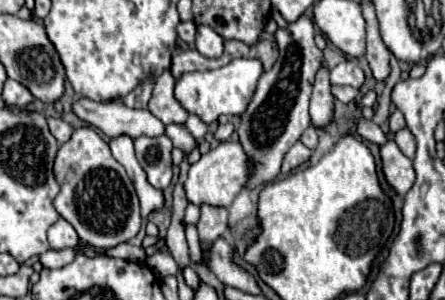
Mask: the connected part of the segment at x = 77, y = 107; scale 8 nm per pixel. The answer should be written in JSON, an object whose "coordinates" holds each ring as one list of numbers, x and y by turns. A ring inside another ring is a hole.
{"coordinates":[[82,97,72,103,72,111,82,121,102,129,108,137,130,135,132,139,136,139,140,135,164,135,164,123,156,119,148,109,128,109,118,101,96,103]]}

